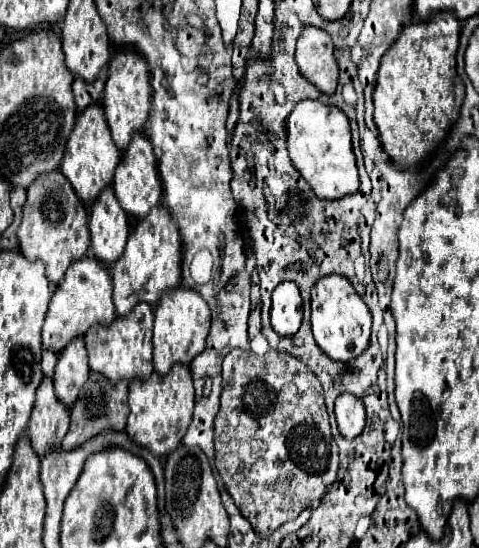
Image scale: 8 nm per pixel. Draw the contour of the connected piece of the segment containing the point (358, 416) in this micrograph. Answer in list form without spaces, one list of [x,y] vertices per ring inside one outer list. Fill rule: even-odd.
[[[340,394],[336,398],[334,414],[344,438],[356,438],[366,424],[364,402],[354,394]]]

